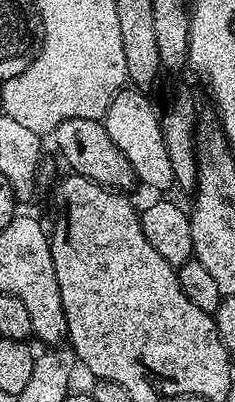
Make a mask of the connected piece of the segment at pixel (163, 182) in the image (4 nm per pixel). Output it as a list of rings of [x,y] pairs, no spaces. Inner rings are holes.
[[[125,88],[119,90],[110,100],[110,108],[106,108],[103,116],[106,132],[110,132],[110,140],[122,151],[122,156],[130,160],[130,168],[134,168],[136,181],[142,187],[149,186],[152,190],[173,189],[176,177],[170,164],[170,152],[166,152],[166,140],[160,127],[161,115],[156,114],[149,95],[143,90]]]

